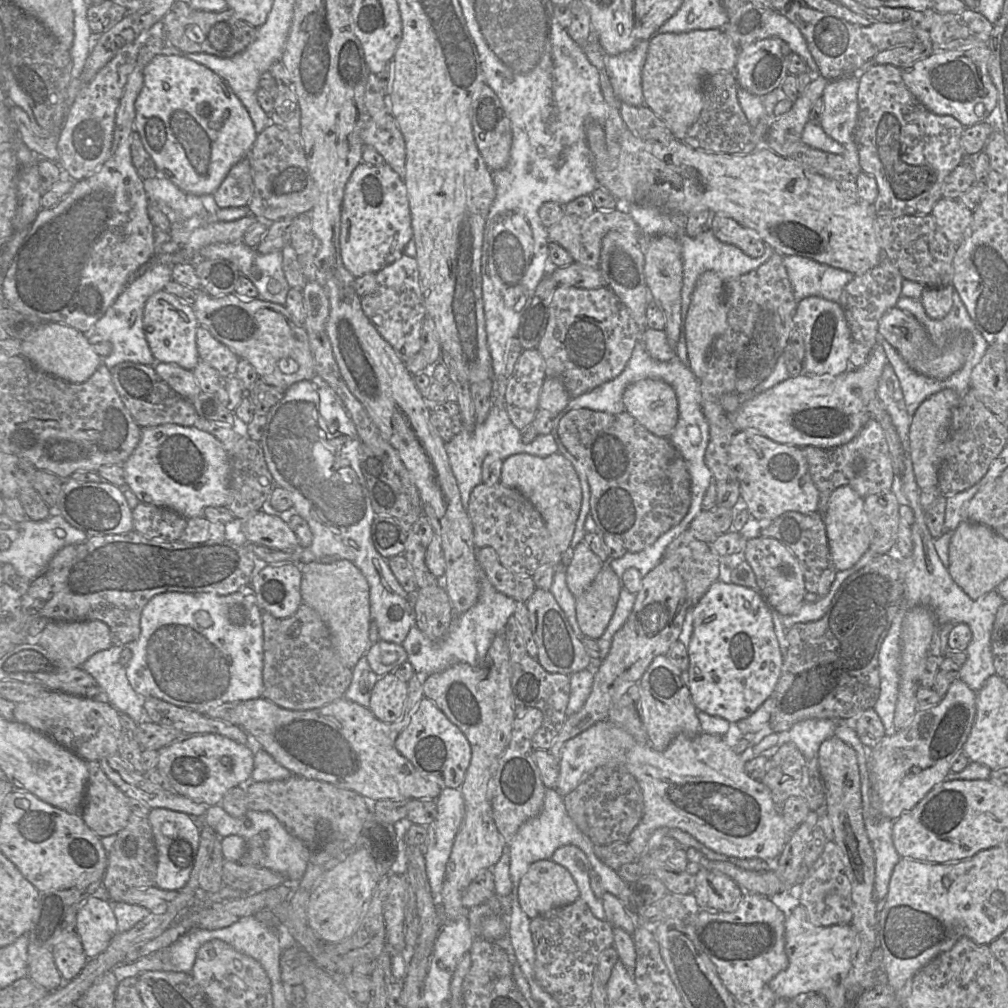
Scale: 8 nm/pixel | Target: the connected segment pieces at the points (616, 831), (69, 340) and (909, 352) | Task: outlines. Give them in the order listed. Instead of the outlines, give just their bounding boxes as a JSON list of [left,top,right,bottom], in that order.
[[563,765,643,845],[21,323,103,383],[878,306,973,380]]

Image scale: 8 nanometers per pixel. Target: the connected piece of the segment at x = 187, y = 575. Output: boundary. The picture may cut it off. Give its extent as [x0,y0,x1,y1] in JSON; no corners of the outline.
[21,517,255,645]

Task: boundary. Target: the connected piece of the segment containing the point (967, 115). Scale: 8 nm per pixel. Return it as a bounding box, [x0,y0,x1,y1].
[902,45,998,127]

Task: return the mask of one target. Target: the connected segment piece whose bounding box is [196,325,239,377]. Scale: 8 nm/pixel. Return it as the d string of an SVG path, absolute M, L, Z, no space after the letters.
M199 325L196 345L200 360L213 367L220 377L236 375L239 358L227 346L216 340L211 333Z

